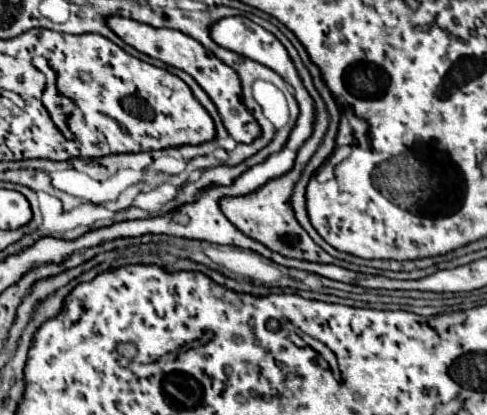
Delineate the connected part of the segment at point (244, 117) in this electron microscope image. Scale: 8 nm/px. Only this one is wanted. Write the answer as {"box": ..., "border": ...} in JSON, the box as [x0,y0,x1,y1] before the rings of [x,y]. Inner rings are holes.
{"box":[106,16,260,144],"border":[[[108,16],[106,26],[116,36],[120,36],[126,44],[136,48],[138,52],[142,52],[142,54],[146,54],[150,58],[156,58],[156,60],[160,60],[160,62],[164,62],[168,66],[180,68],[186,74],[190,74],[200,84],[200,88],[210,96],[210,100],[214,102],[214,106],[216,106],[216,110],[218,110],[218,114],[220,114],[220,118],[224,122],[226,132],[236,142],[246,142],[248,144],[248,142],[252,142],[256,138],[256,134],[260,134],[260,128],[256,126],[254,116],[246,110],[246,106],[244,106],[244,102],[240,98],[240,78],[238,78],[238,74],[230,66],[220,62],[214,54],[208,54],[208,50],[204,50],[204,46],[200,46],[200,42],[196,42],[194,38],[190,38],[190,36],[178,32],[178,30],[154,28],[154,26],[124,18],[124,16]]]}

